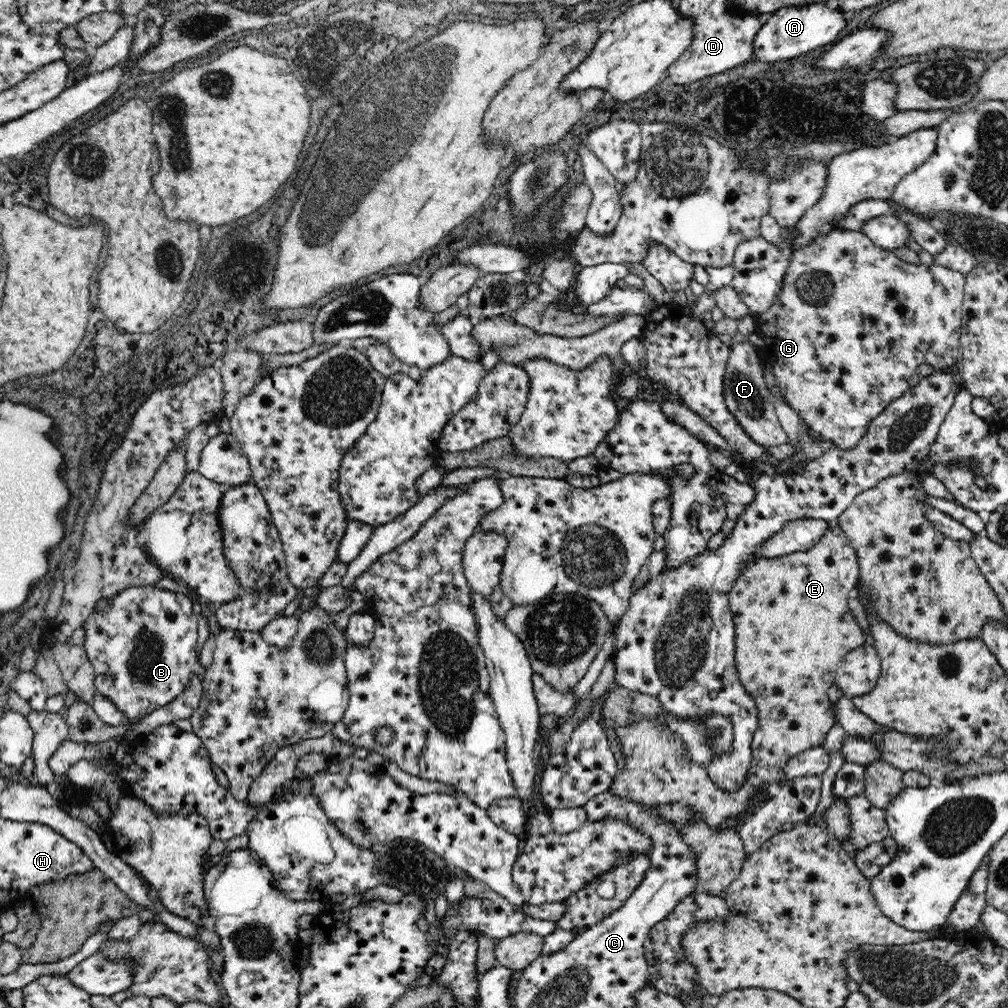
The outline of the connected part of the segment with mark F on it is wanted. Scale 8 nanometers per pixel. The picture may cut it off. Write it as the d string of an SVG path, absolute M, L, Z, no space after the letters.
M742 342L730 347L730 355L723 377L723 389L727 410L754 442L765 447L789 442L789 436L775 414L772 397L766 387L760 355L755 351L753 344Z

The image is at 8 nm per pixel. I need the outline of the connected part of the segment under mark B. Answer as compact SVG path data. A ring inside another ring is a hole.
M154 585L128 587L112 597L107 612L93 611L82 628L86 630L83 647L95 668L97 691L122 711L126 719L136 722L172 702L186 690L196 672L198 615L194 613L192 594L161 590Z

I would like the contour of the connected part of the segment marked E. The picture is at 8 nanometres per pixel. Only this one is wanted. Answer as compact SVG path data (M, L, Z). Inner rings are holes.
M833 524L824 533L824 536L814 545L812 548L806 550L806 552L790 552L790 554L784 554L784 556L776 556L776 558L760 558L748 567L742 576L736 581L734 588L729 594L729 605L734 615L735 625L735 644L734 644L734 665L736 665L736 673L738 673L738 679L742 683L742 687L746 689L746 693L756 701L756 708L758 709L758 728L754 730L754 736L752 736L752 742L750 742L750 749L752 749L752 764L750 768L746 770L746 780L736 788L736 790L725 790L720 788L711 778L709 778L706 765L695 762L689 758L687 753L687 746L682 742L681 738L678 738L669 728L659 722L659 718L649 718L649 716L640 716L640 718L634 718L630 720L630 724L626 726L620 726L615 724L613 720L609 720L605 714L603 714L601 705L595 707L591 720L600 722L600 726L604 727L605 732L612 730L618 737L618 743L621 746L622 753L625 758L625 766L620 774L618 773L610 785L611 790L615 792L620 798L627 798L634 802L643 802L648 806L656 806L656 804L670 804L673 802L686 805L690 807L694 813L703 819L710 827L720 827L722 824L732 824L732 822L743 822L743 824L750 818L749 810L756 804L760 803L760 806L770 798L774 790L779 787L780 782L784 780L785 774L783 768L785 764L792 757L803 753L809 748L820 746L823 744L828 731L834 727L834 710L832 704L830 704L827 692L830 686L835 682L836 671L839 664L842 662L844 655L854 648L858 648L865 643L864 633L862 628L858 626L856 620L850 610L848 609L848 596L850 596L850 590L858 585L858 562L857 554L852 546L851 540L848 535L839 527L839 525Z

